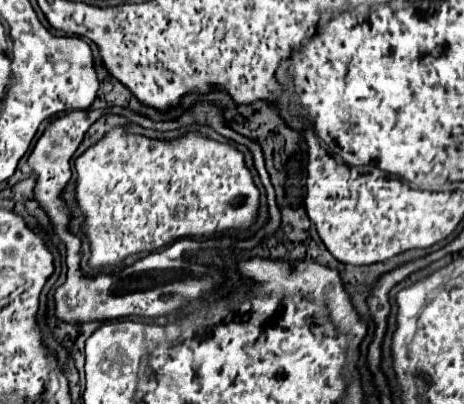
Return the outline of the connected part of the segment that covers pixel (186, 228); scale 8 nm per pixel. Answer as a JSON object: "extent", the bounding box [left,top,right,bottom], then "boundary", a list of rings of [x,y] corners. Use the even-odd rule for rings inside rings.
{"extent":[76,128,260,268],"boundary":[[[114,128],[76,158],[76,170],[76,198],[86,216],[84,230],[92,246],[90,266],[94,268],[116,266],[130,256],[158,250],[180,238],[200,238],[222,234],[230,228],[248,228],[260,204],[260,192],[252,182],[244,156],[236,148],[210,142],[200,134],[186,134],[176,142],[154,142],[128,134],[126,128]]]}

